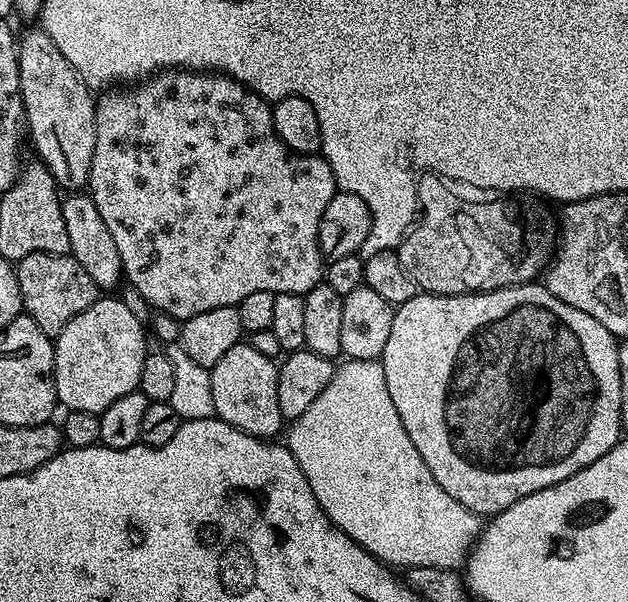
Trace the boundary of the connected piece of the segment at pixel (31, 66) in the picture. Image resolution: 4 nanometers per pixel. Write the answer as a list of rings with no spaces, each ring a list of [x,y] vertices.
[[[41,27],[28,29],[18,41],[20,98],[24,104],[26,133],[32,137],[35,156],[43,161],[64,191],[80,191],[90,179],[96,146],[96,97],[70,67],[66,55],[54,47],[54,39]]]

